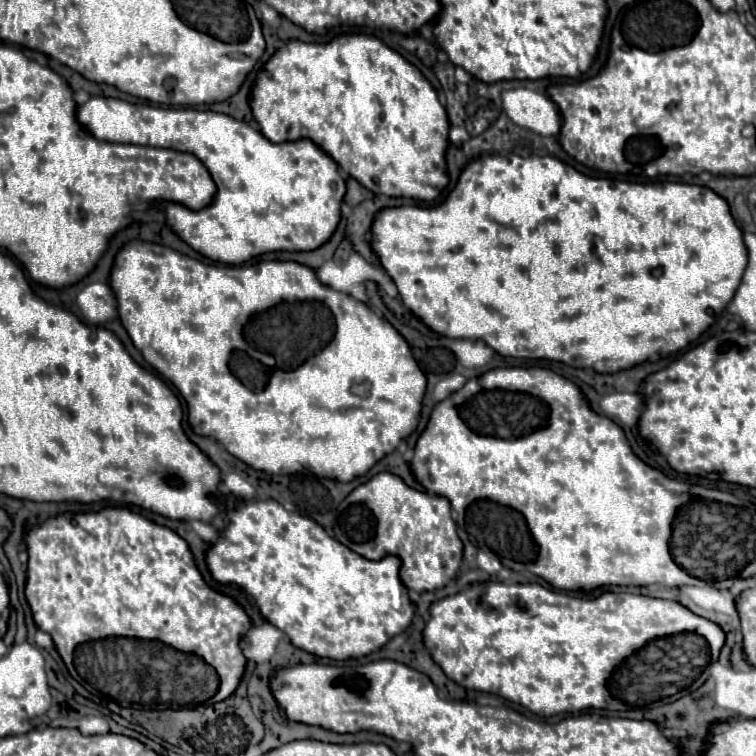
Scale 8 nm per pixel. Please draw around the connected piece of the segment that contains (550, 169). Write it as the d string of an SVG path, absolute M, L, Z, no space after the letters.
M480 155L466 165L458 185L440 207L382 209L374 219L372 239L372 249L394 279L404 305L436 333L452 339L482 339L504 357L550 359L582 369L592 367L598 373L616 373L644 361L658 361L696 341L732 301L748 263L742 231L736 225L726 199L712 189L686 183L626 183L606 177L588 177L572 165L548 155Z

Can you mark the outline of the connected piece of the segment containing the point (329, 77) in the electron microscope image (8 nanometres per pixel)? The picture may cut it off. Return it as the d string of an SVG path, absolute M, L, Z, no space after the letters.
M340 35L340 37L332 39L330 43L290 41L284 49L278 49L276 55L258 73L258 81L254 83L254 89L252 89L252 113L254 113L254 119L258 121L258 125L262 127L262 133L270 141L282 143L282 141L310 139L328 157L332 157L344 173L348 173L350 177L354 177L358 183L362 183L366 189L370 189L374 193L382 193L382 195L388 195L388 197L410 197L410 199L418 199L418 201L434 201L442 193L438 189L444 189L450 183L450 175L448 175L448 169L446 169L446 149L448 149L450 123L448 123L448 115L446 115L446 111L444 111L444 107L438 99L438 93L434 91L430 81L412 63L408 63L402 55L398 55L396 51L386 47L376 37L370 37L370 35Z

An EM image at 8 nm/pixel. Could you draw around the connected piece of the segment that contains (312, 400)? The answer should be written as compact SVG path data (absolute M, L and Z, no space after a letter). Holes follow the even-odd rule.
M130 241L116 255L110 285L116 291L120 321L136 349L186 399L192 429L198 435L218 439L230 455L258 471L270 475L306 471L348 483L366 475L374 463L392 453L418 427L426 375L406 339L362 301L320 283L316 273L306 265L294 261L258 261L240 267L208 265L170 247ZM292 301L304 301L298 303L298 319L290 317L290 309L294 309ZM242 329L258 351L248 345ZM358 381L370 381L370 397L362 399L350 393L350 387Z

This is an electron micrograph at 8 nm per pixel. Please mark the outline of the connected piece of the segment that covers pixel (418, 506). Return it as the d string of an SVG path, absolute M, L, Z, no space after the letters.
M392 473L374 475L338 505L334 537L354 553L372 561L386 555L400 557L400 577L408 589L418 593L448 585L462 563L464 545L450 515L450 501L412 489Z

